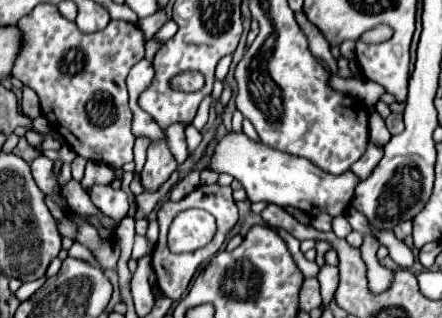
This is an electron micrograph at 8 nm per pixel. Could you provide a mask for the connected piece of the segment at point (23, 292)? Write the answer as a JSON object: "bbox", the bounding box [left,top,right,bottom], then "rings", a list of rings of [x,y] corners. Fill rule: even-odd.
{"bbox":[16,276,46,300],"rings":[[[44,276],[44,278],[38,278],[38,280],[34,280],[34,282],[22,284],[22,286],[16,290],[16,298],[18,298],[18,300],[28,300],[44,282],[46,282],[46,276]]]}

